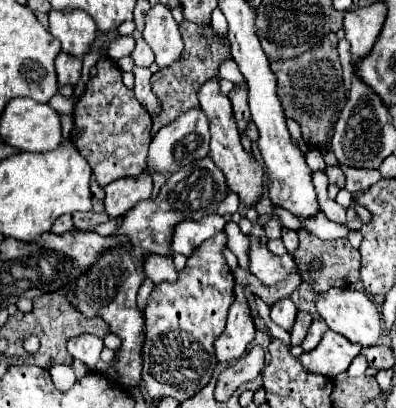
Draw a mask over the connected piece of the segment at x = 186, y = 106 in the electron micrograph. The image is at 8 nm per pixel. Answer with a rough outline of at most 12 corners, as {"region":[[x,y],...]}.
{"region":[[180,23],[182,57],[152,75],[162,115],[152,131],[200,109],[198,87],[232,59],[212,25]]}

